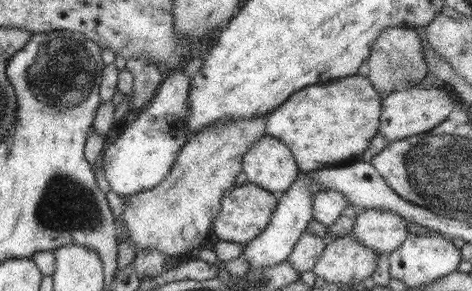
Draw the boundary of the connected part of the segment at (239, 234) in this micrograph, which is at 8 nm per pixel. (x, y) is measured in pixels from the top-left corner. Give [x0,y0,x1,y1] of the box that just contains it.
[213,181,278,244]

